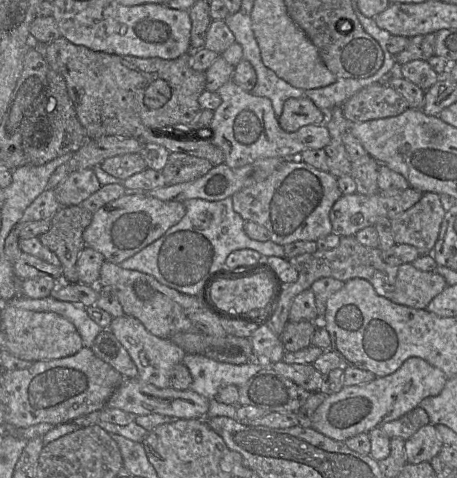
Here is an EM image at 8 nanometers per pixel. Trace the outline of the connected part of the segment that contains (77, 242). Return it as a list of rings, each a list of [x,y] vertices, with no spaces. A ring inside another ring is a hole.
[[[81,205],[60,208],[50,219],[50,229],[39,236],[41,243],[56,254],[62,266],[62,280],[78,283],[77,260],[85,248],[83,232],[93,213]]]

